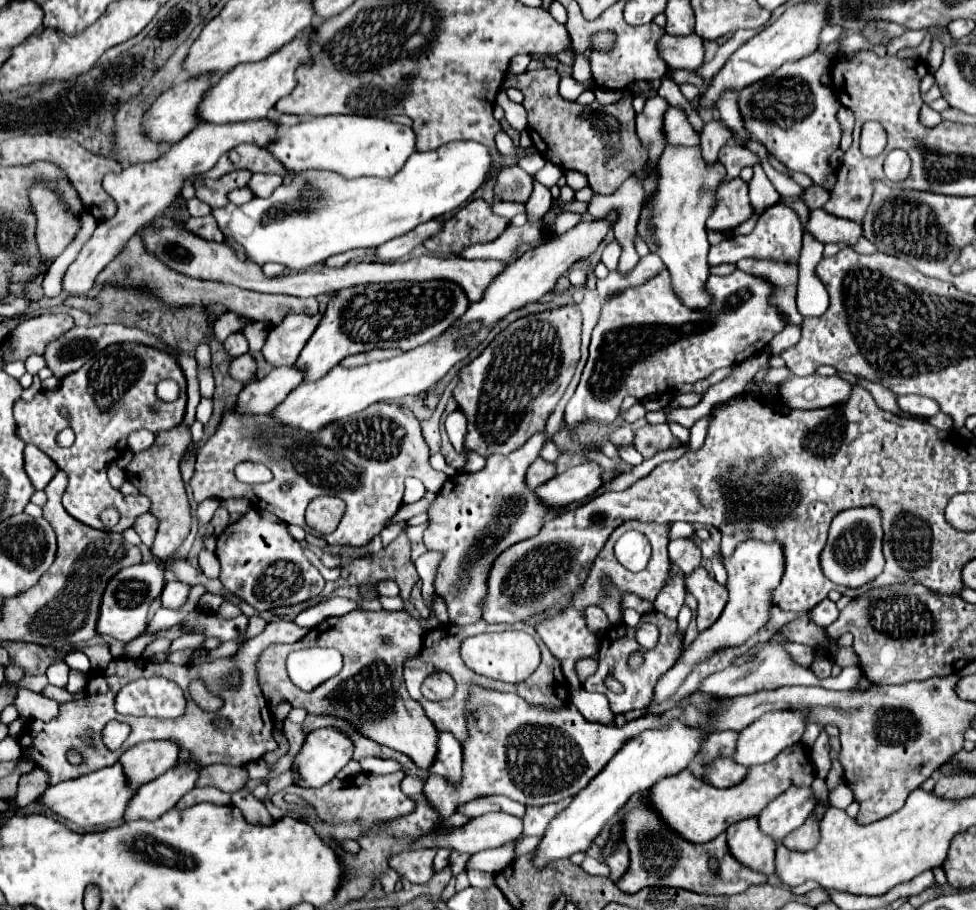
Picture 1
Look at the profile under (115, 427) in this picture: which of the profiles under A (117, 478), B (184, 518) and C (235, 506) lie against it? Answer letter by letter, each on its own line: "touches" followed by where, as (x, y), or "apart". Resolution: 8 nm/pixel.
A: touches (108, 479)
B: touches (167, 429)
C: apart

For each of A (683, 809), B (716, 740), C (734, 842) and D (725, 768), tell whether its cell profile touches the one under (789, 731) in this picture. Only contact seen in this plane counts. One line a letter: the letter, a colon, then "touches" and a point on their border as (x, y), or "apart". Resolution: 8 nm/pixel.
A: touches (775, 755)
B: touches (735, 745)
C: apart
D: touches (738, 764)

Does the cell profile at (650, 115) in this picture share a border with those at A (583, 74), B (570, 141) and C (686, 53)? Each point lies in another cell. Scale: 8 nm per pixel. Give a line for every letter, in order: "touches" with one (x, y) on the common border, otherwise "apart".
A: apart
B: touches (639, 137)
C: apart

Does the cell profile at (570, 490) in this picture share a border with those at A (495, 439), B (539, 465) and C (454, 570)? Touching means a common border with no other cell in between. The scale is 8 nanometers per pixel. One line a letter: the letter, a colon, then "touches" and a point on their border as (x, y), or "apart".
A: apart
B: touches (544, 482)
C: touches (541, 503)

